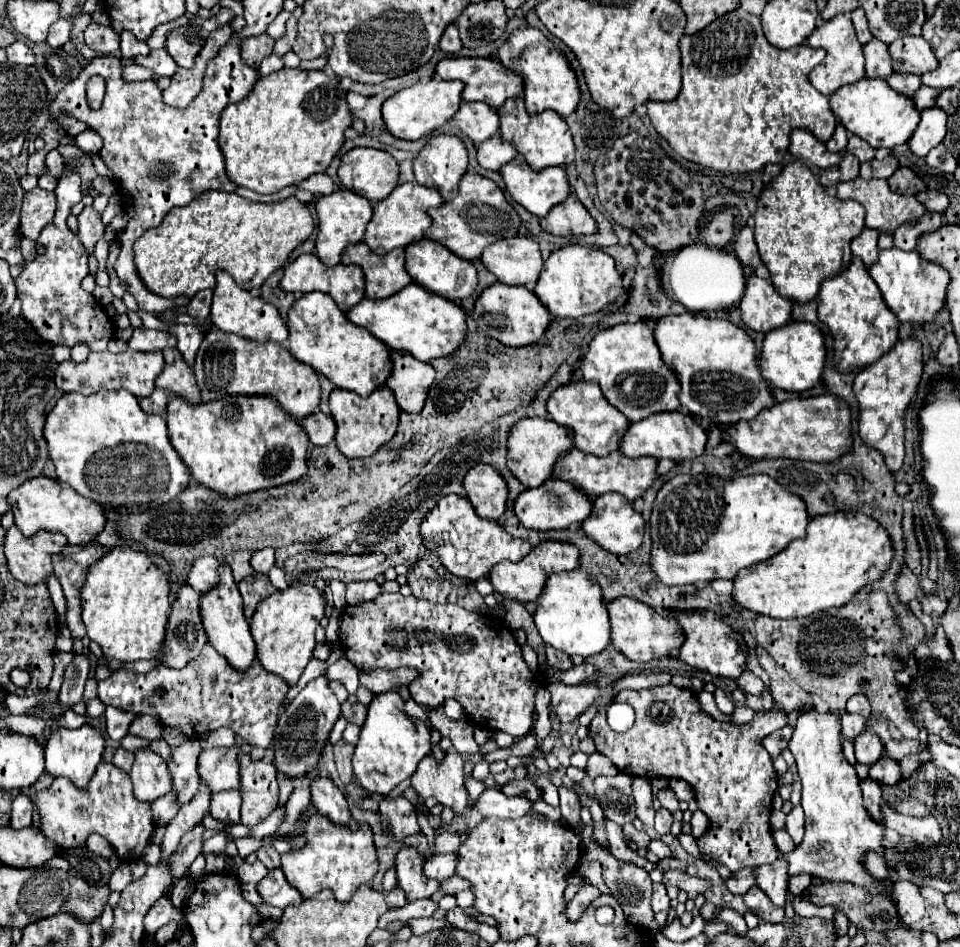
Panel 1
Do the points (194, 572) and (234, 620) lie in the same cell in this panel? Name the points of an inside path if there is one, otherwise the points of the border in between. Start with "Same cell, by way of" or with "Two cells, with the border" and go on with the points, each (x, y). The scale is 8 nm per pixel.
Two cells, with the border (201, 593), (205, 593), (205, 591), (212, 590), (212, 588), (218, 586), (218, 570), (221, 568), (222, 564)

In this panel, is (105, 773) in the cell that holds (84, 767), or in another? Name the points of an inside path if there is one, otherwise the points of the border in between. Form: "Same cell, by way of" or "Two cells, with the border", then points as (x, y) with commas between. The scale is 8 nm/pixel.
Two cells, with the border (55, 777), (69, 778), (76, 786), (79, 786), (79, 789), (86, 789), (98, 764), (102, 761)

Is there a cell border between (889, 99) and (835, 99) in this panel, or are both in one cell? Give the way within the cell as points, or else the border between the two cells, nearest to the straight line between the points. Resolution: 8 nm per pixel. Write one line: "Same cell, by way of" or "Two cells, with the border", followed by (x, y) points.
Same cell, by way of (862, 98)

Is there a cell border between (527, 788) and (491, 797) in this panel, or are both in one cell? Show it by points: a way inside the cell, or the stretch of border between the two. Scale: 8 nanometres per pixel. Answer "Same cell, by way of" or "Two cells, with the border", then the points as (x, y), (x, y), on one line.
Two cells, with the border (499, 788), (506, 796), (524, 797), (533, 802)

